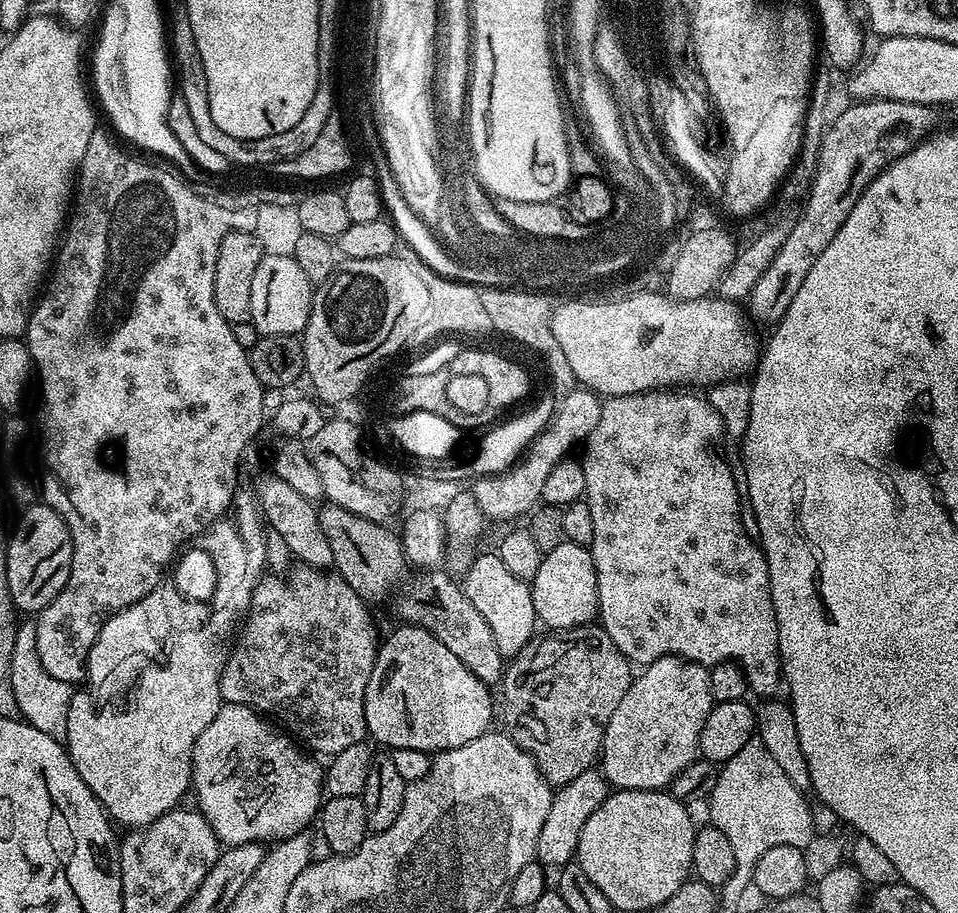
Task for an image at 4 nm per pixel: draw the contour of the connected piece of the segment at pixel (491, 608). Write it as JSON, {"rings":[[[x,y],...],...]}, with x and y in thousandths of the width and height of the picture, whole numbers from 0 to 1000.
{"rings":[[[498,608],[489,627],[482,632],[482,643],[486,655],[495,659],[495,668],[499,668],[499,673],[507,677],[511,690],[516,690],[516,703],[520,703],[520,712],[528,721],[542,716],[561,696],[562,680],[552,636],[537,633],[537,629],[528,624],[522,609]]]}

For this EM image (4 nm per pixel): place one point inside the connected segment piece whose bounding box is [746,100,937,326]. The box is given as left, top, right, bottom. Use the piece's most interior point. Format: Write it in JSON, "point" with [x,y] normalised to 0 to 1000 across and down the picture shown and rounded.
{"point":[909,147]}

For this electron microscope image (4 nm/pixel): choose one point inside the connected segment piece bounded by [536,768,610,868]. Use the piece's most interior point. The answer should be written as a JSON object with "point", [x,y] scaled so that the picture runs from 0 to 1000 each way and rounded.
{"point":[597,881]}

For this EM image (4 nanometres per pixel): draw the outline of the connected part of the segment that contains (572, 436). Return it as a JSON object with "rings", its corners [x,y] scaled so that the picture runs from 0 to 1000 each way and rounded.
{"rings":[[[601,423],[580,445],[576,459],[568,471],[551,487],[542,506],[517,519],[502,521],[492,531],[492,539],[499,548],[506,566],[514,570],[534,570],[538,565],[550,566],[565,551],[566,532],[574,524],[574,515],[594,498],[597,490],[609,487],[614,476],[624,467],[628,438],[617,425]]]}

